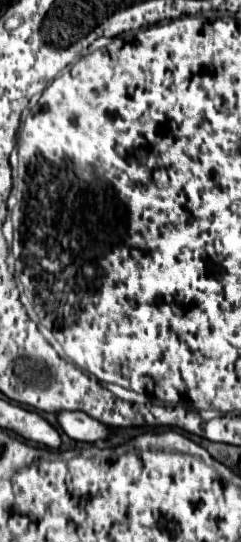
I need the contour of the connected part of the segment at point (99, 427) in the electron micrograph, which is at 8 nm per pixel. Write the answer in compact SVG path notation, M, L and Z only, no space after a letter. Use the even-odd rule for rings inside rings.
M56 412L58 424L62 426L62 430L72 438L72 440L80 440L80 442L96 442L108 436L108 426L104 426L102 422L90 418L84 412Z

